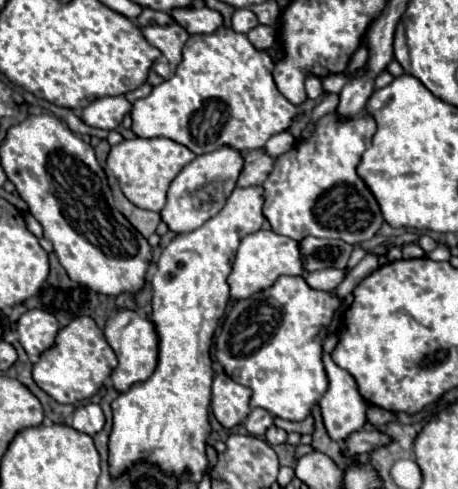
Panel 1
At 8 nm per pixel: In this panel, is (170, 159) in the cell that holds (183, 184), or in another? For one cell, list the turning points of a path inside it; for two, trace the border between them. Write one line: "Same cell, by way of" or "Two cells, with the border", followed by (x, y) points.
Two cells, with the border (160, 213), (165, 207), (167, 190), (171, 182), (189, 162), (196, 158), (196, 155)

